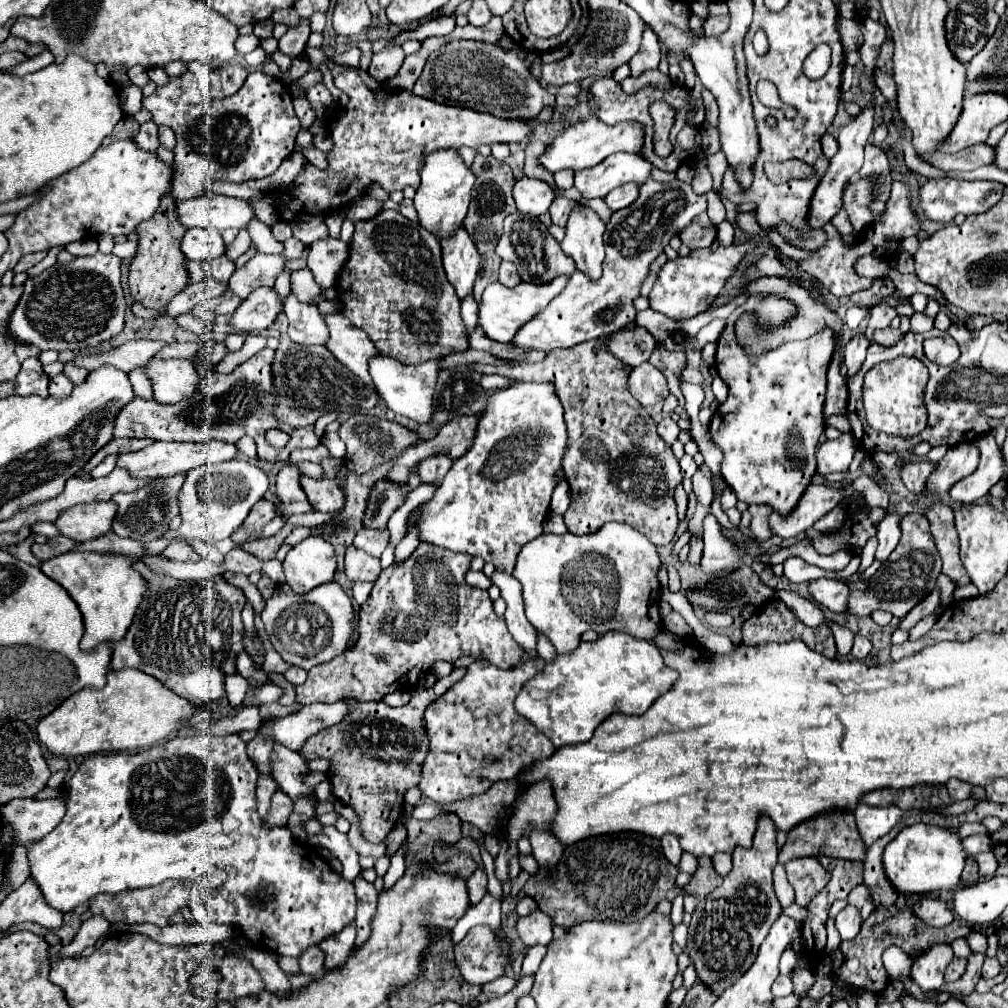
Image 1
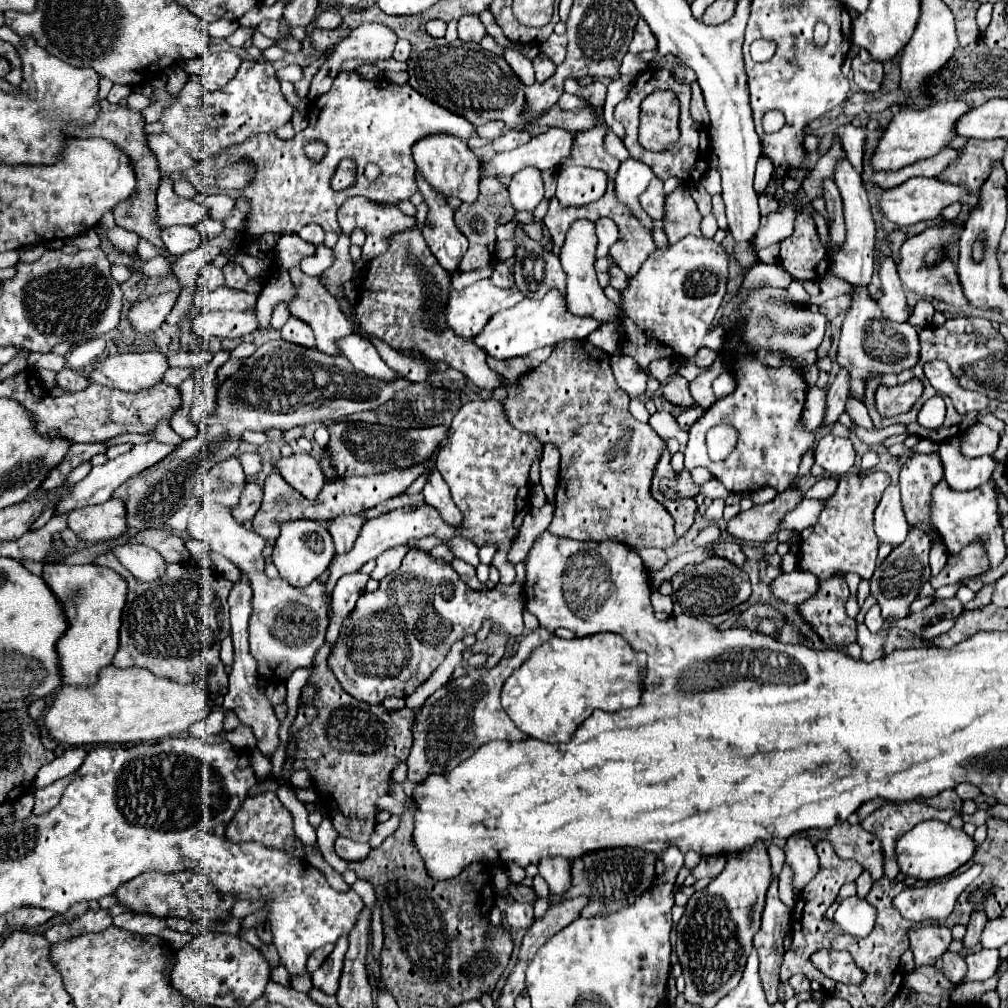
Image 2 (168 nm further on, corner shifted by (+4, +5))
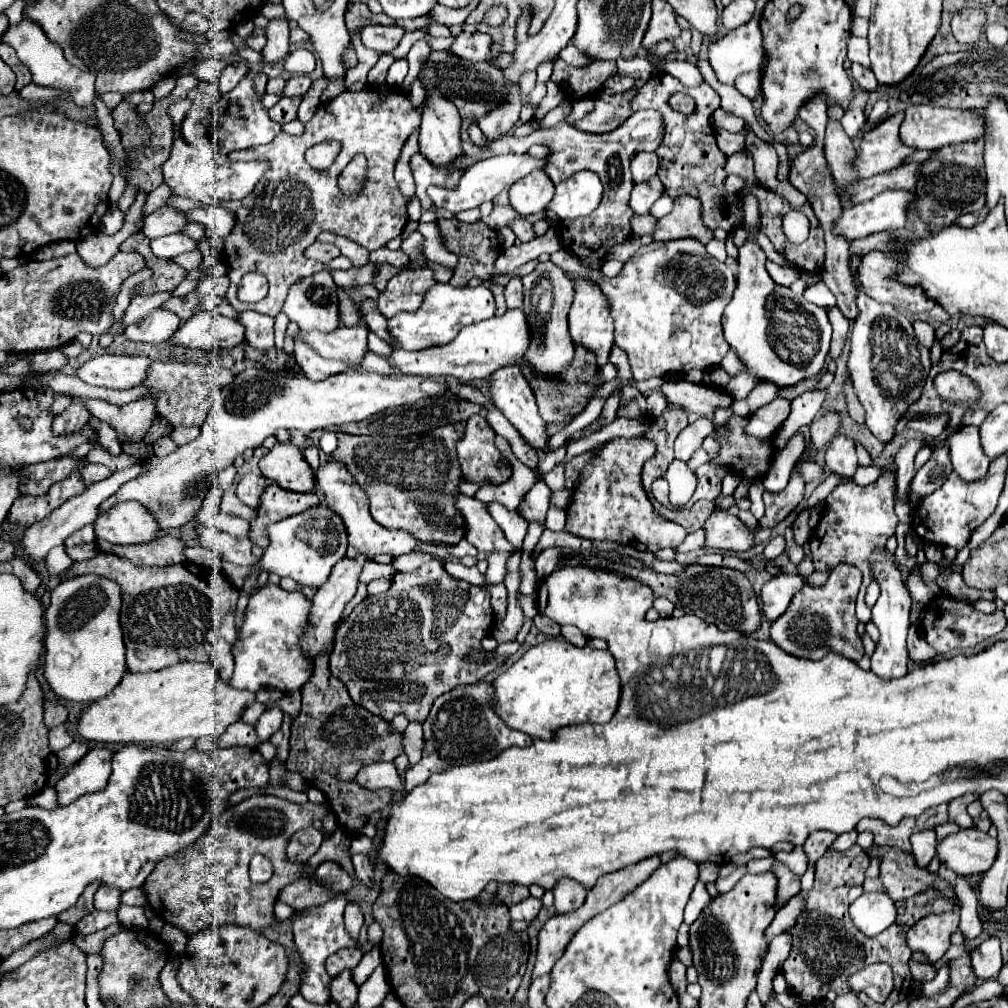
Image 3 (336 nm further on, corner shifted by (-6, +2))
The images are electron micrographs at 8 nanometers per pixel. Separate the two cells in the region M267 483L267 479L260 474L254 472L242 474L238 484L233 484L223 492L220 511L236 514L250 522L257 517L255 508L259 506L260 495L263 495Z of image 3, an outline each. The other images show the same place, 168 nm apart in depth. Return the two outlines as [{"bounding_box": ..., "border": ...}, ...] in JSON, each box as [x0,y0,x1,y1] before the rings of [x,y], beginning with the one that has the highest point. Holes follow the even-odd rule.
[{"bounding_box":[237,472,267,508],"border":[[[254,472],[242,474],[237,484],[237,496],[240,501],[250,508],[257,508],[260,503],[260,495],[263,495],[267,486],[267,479]]]},{"bounding_box":[220,483,257,522],"border":[[[235,483],[228,490],[223,492],[224,494],[221,497],[220,511],[236,514],[236,516],[240,516],[240,518],[244,518],[244,520],[250,522],[250,520],[257,517],[256,509],[250,508],[242,503],[237,496],[236,489],[237,484]]]}]

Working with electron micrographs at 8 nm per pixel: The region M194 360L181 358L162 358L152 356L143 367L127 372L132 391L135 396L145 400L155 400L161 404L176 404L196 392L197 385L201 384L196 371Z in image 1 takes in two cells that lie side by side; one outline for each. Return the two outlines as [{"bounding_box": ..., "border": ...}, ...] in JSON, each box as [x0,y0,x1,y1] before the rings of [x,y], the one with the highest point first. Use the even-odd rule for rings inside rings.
[{"bounding_box":[143,356,201,404],"border":[[[152,356],[143,365],[155,402],[176,404],[196,392],[201,384],[194,360]]]},{"bounding_box":[127,367,152,400],"border":[[[144,367],[131,370],[127,372],[132,391],[135,396],[145,398],[145,400],[152,400],[150,381],[147,380]]]}]

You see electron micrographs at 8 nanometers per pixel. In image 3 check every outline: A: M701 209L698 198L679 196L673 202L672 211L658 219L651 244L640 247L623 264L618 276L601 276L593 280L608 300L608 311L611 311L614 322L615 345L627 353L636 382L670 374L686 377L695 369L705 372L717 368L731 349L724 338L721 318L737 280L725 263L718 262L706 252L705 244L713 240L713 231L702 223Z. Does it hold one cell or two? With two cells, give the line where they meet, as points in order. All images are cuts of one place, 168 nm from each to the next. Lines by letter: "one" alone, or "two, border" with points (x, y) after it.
A: two, border (654, 241), (693, 237), (704, 244)

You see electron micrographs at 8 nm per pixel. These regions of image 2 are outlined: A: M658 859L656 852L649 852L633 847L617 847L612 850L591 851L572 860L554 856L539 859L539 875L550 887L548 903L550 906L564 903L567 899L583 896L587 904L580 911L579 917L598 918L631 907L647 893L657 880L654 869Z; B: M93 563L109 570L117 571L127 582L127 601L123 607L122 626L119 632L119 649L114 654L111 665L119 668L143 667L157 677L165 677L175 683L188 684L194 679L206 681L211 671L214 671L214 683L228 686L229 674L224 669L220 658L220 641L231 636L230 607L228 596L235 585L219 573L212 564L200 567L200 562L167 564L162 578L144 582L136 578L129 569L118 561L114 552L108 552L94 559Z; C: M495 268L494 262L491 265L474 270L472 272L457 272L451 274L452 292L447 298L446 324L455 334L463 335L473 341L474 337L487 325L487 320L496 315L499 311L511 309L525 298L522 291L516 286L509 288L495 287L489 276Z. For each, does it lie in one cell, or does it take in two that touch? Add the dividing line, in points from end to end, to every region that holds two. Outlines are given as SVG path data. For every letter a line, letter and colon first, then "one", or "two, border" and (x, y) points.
A: two, border (571, 860), (569, 886), (563, 892), (550, 894)
B: one
C: two, border (488, 278), (482, 277), (459, 291), (453, 290)

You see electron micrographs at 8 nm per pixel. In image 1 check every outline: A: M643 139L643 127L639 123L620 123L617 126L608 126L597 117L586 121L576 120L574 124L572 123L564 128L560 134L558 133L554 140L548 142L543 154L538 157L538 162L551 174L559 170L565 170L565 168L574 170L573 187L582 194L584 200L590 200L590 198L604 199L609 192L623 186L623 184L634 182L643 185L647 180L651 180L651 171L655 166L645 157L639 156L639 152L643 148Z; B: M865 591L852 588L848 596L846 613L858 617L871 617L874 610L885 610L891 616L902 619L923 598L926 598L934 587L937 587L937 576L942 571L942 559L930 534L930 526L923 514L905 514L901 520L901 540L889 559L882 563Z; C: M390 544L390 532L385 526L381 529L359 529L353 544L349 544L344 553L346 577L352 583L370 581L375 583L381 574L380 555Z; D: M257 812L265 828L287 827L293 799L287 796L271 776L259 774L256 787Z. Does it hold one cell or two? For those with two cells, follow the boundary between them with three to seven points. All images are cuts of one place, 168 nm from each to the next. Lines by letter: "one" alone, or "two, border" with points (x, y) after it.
A: two, border (638, 153), (617, 151), (607, 155), (594, 165), (575, 171)
B: one
C: two, border (353, 543), (370, 555), (379, 558)
D: two, border (280, 789), (271, 796), (267, 813), (262, 820)

